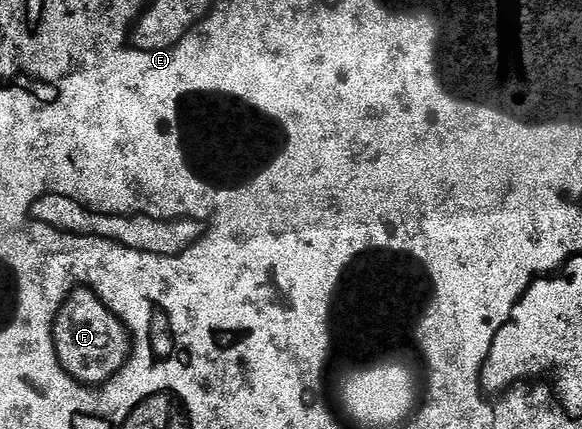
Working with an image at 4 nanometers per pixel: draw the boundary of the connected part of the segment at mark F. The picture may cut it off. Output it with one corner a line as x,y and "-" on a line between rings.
77,287
64,298
64,304
58,309
56,320
52,323
52,340
56,357
65,373
79,383
89,385
99,385
114,378
132,354
132,337
124,328
123,321
114,317
114,313
110,313
110,309
106,309
103,301
88,287

